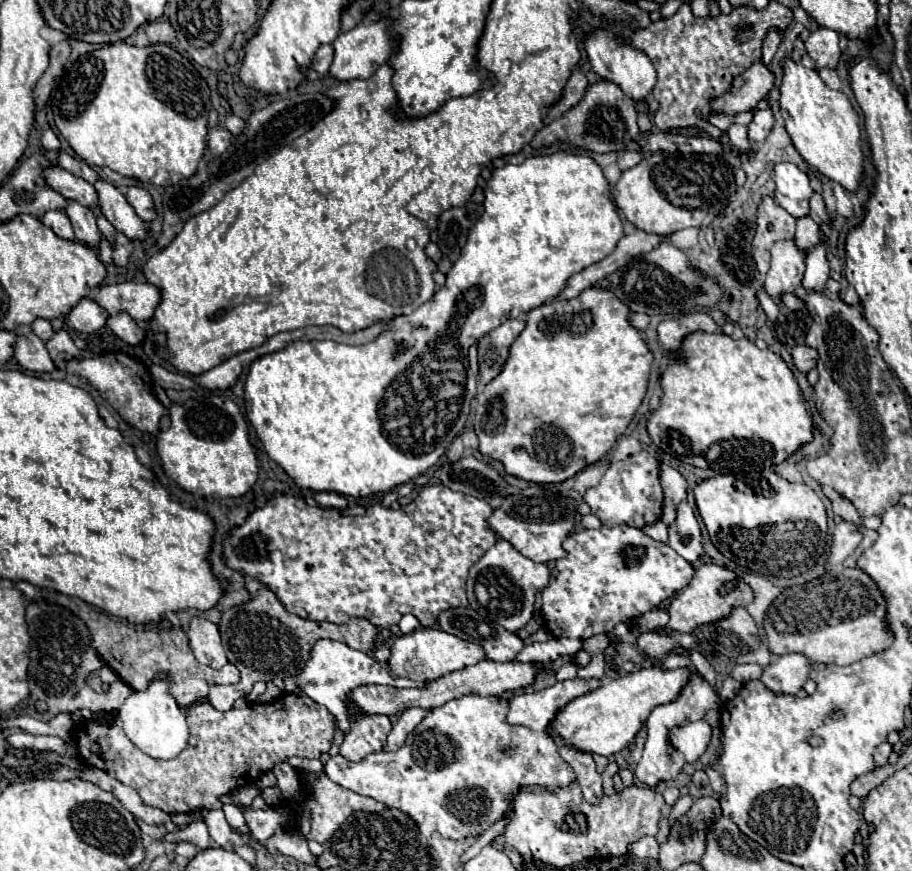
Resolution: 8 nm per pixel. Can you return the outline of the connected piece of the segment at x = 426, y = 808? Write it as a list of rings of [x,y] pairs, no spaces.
[[[478,695],[450,699],[442,707],[428,711],[428,715],[418,723],[418,727],[408,735],[404,747],[398,751],[372,753],[358,763],[344,757],[330,757],[330,761],[326,761],[326,775],[344,789],[372,797],[384,803],[388,809],[398,809],[412,819],[434,817],[438,833],[446,839],[462,841],[466,837],[478,837],[506,813],[510,813],[512,799],[520,787],[540,785],[546,791],[554,791],[576,781],[574,769],[560,757],[548,731],[532,731],[520,725],[510,725],[506,721],[506,713],[508,699]]]

